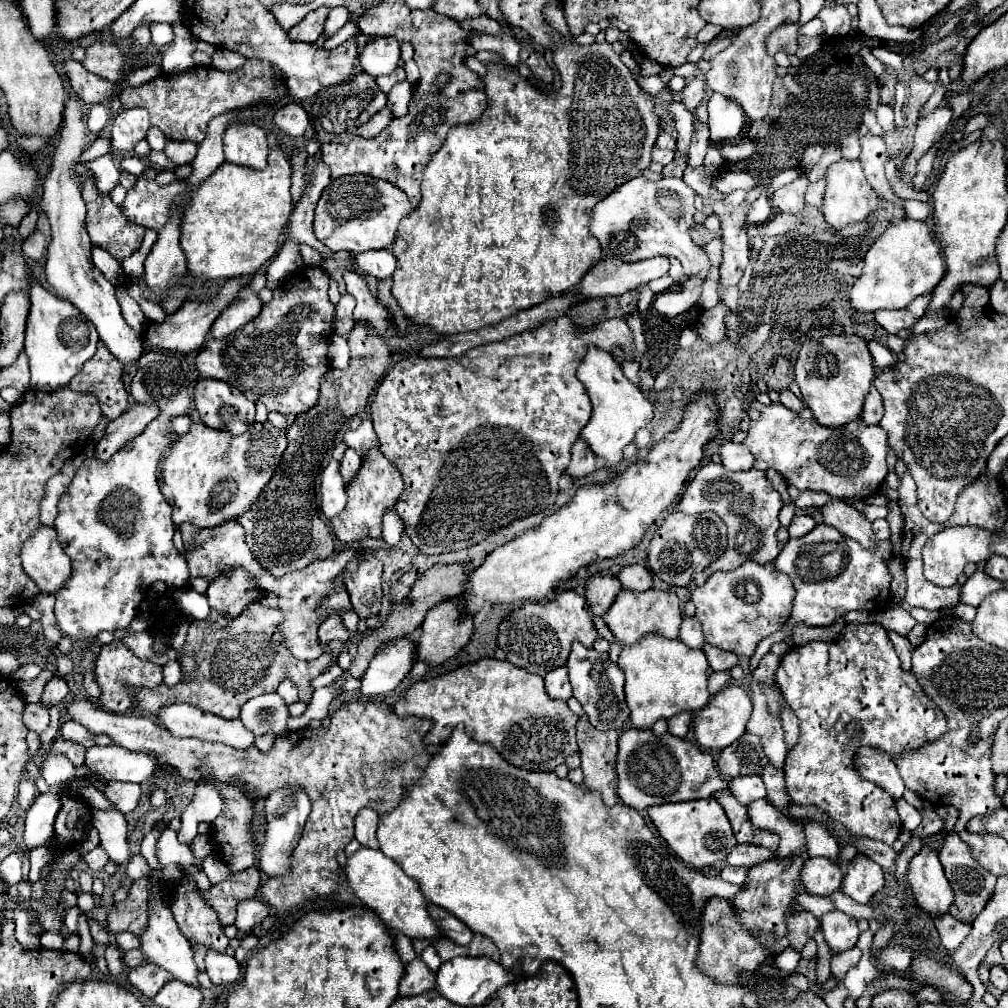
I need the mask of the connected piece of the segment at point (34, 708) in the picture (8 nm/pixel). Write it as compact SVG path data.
M41 703L27 705L25 707L23 721L25 721L27 729L33 729L37 733L43 733L49 727L49 709L45 705L41 705Z

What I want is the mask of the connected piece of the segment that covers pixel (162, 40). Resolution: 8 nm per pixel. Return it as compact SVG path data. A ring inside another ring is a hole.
M152 22L150 24L150 29L151 39L155 45L165 47L165 45L169 45L169 43L171 43L171 39L173 39L173 27L171 27L171 25L167 25L165 22Z

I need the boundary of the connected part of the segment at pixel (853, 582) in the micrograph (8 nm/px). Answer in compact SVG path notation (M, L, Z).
M817 525L811 533L799 539L789 539L775 559L775 569L785 573L793 581L793 587L797 591L793 599L793 609L785 625L777 633L761 641L761 645L757 645L754 655L749 660L749 673L757 669L763 655L769 653L771 645L785 641L785 637L789 637L789 633L797 625L833 625L833 621L841 619L845 613L853 609L873 611L883 599L887 601L891 583L887 561L891 557L891 541L879 541L877 551L869 551L829 525Z

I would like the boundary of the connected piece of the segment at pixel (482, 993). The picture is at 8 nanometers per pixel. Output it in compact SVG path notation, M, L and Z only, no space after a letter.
M455 957L439 967L435 975L435 991L447 997L455 1005L469 1007L469 1005L481 1005L491 993L513 981L515 977L511 977L499 963L495 963L489 957Z

